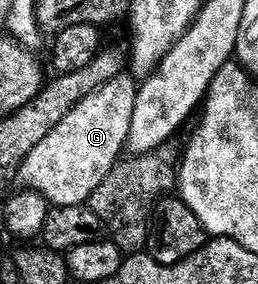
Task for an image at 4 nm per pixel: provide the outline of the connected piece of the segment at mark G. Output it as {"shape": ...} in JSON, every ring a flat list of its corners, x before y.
{"shape":[[121,76,96,89,90,96,80,100,80,104,73,106,68,116,32,148,26,159,17,169,17,181,28,190,39,190,50,201,51,207,58,206,85,206,90,197,99,187,100,182,113,170,113,166,123,157,130,141,132,128,132,108,136,108,136,96,139,83,133,77]]}

